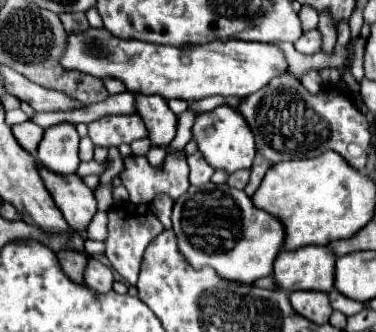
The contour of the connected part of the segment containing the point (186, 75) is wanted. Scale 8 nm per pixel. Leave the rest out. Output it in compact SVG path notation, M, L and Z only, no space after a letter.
M88 29L78 35L68 37L68 47L62 55L62 67L78 69L90 73L94 77L116 77L124 81L130 93L144 93L144 95L162 95L164 99L186 99L186 101L200 101L210 95L222 97L248 97L262 87L266 87L274 77L288 73L288 61L284 51L274 43L258 43L258 41L212 41L208 45L190 45L190 49L178 49L172 45L154 45L138 39L118 39L106 29Z

